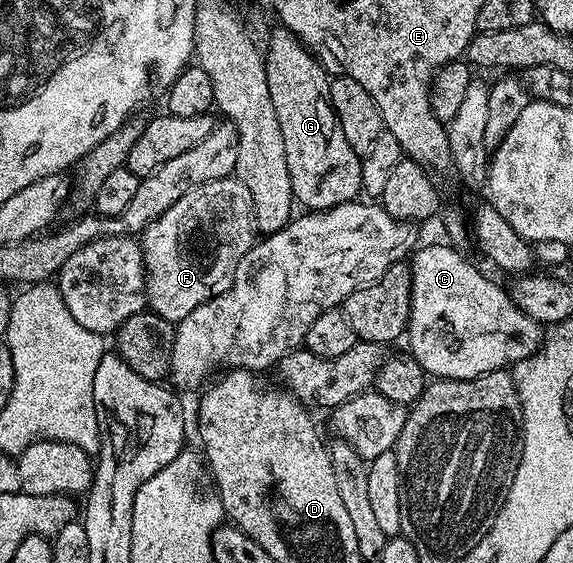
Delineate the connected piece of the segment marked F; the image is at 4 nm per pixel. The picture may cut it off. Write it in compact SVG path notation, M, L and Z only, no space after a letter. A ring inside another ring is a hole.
M236 176L203 183L139 234L145 260L145 296L154 313L171 322L187 319L195 307L218 297L231 287L239 259L255 243L253 200L247 187Z

